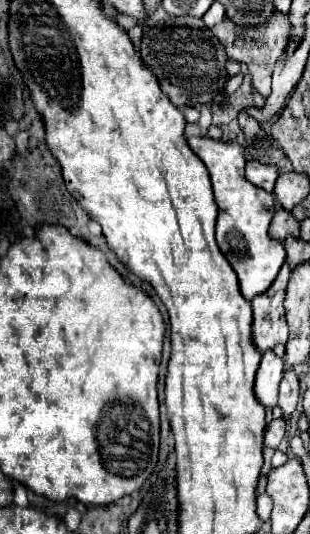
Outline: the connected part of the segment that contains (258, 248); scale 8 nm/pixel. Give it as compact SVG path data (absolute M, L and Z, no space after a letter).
M189 137L189 147L207 165L215 201L219 207L217 217L217 245L235 269L245 299L265 293L275 281L281 265L285 263L285 247L281 241L269 237L269 223L275 213L275 197L265 189L257 189L245 179L245 151L241 145L211 137Z

